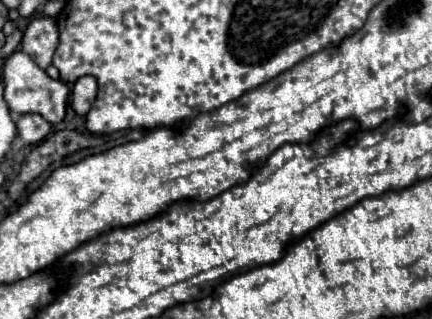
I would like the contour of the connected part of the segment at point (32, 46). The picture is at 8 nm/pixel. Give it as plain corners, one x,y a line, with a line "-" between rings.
37,17
25,29
21,51
25,51
41,69
51,65
51,57
59,45
59,29
53,17

